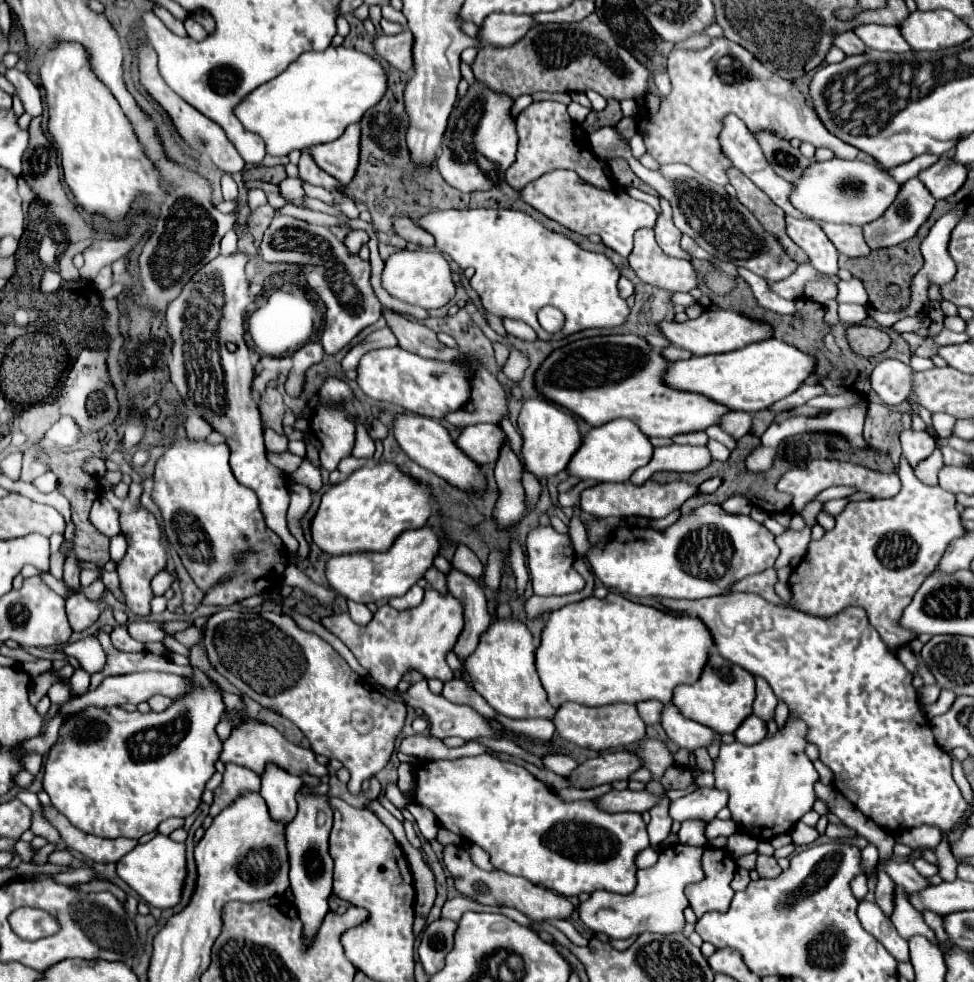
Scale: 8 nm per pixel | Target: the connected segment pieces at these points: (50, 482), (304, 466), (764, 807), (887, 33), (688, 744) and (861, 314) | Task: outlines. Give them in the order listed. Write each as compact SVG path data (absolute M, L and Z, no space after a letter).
M46 472L46 474L42 474L42 476L38 476L34 482L32 482L38 490L44 490L44 492L52 492L54 488L56 488L56 476L52 474L52 472Z
M304 456L300 468L294 472L294 478L298 484L306 484L312 494L318 492L322 488L322 476L320 476L320 468L308 460L308 456Z
M786 718L786 724L782 728L776 730L776 734L764 738L758 744L722 744L720 746L720 756L714 762L714 776L716 776L716 788L718 790L726 790L730 800L728 800L728 808L732 812L732 820L738 826L738 832L748 832L752 836L756 836L758 840L772 840L774 836L780 834L788 834L794 824L812 810L814 802L816 802L816 792L814 792L814 784L820 780L818 772L814 770L812 760L806 756L806 724L802 720L796 718Z
M860 24L860 26L856 26L854 32L872 50L880 50L880 52L906 52L906 50L910 50L910 46L902 40L896 26Z
M672 704L666 706L666 712L662 714L662 726L680 748L686 748L690 752L694 752L696 748L708 748L714 740L720 744L718 732L710 730L704 724L684 718Z
M840 304L838 318L842 324L848 324L848 326L860 324L866 318L866 310L864 310L864 306L858 306L858 304Z

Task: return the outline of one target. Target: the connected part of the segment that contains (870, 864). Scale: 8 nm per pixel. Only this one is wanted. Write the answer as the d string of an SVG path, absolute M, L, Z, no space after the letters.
M872 842L862 850L862 860L864 860L864 866L866 866L866 868L874 870L874 864L876 864L876 860L878 860L878 848L876 848Z

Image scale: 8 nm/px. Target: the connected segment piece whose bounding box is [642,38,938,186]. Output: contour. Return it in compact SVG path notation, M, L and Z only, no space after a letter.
M712 38L706 48L698 48L698 50L676 46L668 56L666 72L672 82L672 92L670 96L662 98L658 114L646 118L646 122L642 124L642 128L646 128L646 136L644 136L646 150L658 164L676 164L676 162L686 164L704 178L708 178L710 182L720 186L728 184L726 168L732 166L730 160L722 154L718 144L720 120L726 114L736 114L740 120L746 122L750 132L772 130L786 140L798 138L802 142L814 144L816 148L820 146L830 148L836 158L862 160L874 164L880 170L888 172L900 184L914 178L922 168L938 160L938 156L924 154L924 156L916 156L906 164L884 168L872 156L866 156L866 152L830 134L824 128L824 124L818 120L816 112L806 104L804 94L798 88L794 88L792 82L774 76L768 68L758 64L758 60L754 60L750 52L746 52L742 46L726 38Z

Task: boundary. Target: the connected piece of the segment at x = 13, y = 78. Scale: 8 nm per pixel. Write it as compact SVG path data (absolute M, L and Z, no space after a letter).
M16 68L6 70L6 78L14 84L16 96L24 104L24 112L30 114L30 116L40 116L42 114L42 98L40 98L38 88L30 82L30 78Z

